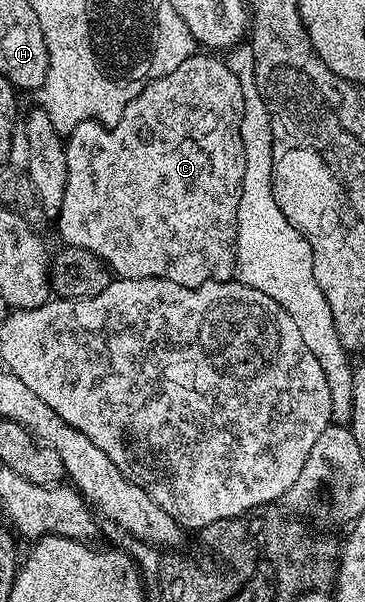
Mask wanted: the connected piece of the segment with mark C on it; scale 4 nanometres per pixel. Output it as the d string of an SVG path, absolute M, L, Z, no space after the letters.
M195 52L190 58L183 60L183 64L179 64L179 68L175 68L175 72L167 72L167 76L159 76L150 80L143 88L143 92L139 92L139 96L135 96L135 100L131 100L131 104L127 104L119 124L106 128L100 122L81 122L75 129L68 131L67 137L64 139L65 155L67 156L67 184L63 192L63 204L55 214L57 230L61 233L62 238L60 241L64 245L78 246L95 256L99 256L99 260L104 262L110 271L119 278L162 278L163 280L171 280L175 284L183 284L184 286L202 286L208 282L227 282L234 277L237 264L237 213L239 212L243 168L245 167L245 153L243 152L241 137L239 136L239 124L243 116L243 88L239 88L239 80L235 76L235 72L231 72L229 62L225 60L220 62L217 58L220 57L214 56L209 52Z

